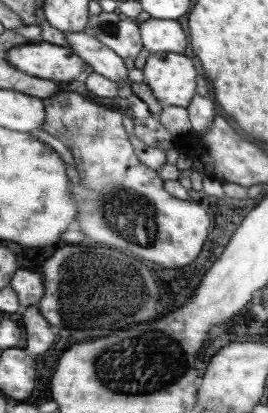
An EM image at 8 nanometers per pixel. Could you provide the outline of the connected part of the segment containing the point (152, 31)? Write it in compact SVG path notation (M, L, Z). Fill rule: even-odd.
M150 17L138 23L143 47L150 54L178 52L188 48L188 36L184 34L178 20L158 20Z

